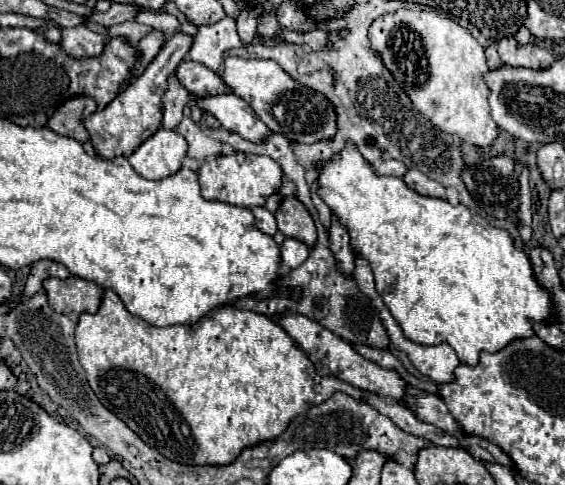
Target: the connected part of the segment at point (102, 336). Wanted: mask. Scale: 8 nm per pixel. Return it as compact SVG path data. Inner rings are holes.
M105 290L103 302L97 314L81 314L75 330L79 362L85 368L87 382L97 394L101 404L109 408L117 418L121 418L145 444L157 448L165 458L181 462L187 466L229 466L245 446L257 446L257 442L277 440L289 422L303 414L313 404L325 402L333 392L345 392L351 398L369 402L377 412L391 418L401 430L425 438L435 446L459 446L471 452L479 460L499 462L511 468L511 458L493 442L481 436L465 436L461 440L451 434L413 418L405 406L399 402L385 402L377 394L363 392L347 382L341 382L333 376L321 376L315 372L313 362L307 354L295 344L295 340L271 318L255 314L249 310L237 310L223 306L205 314L197 324L189 326L167 326L157 328L145 320L133 316L121 298L113 290ZM157 386L169 400L157 400Z

